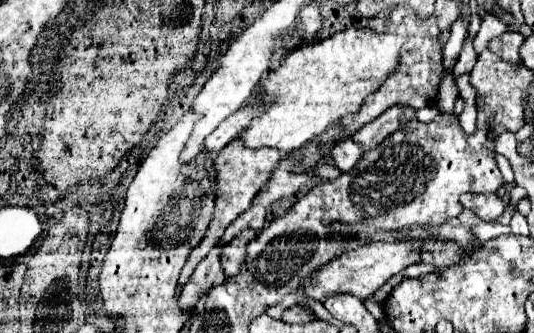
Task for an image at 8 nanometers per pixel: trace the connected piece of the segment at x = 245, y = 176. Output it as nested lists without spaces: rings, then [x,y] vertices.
[[[239,137],[233,139],[229,145],[225,145],[225,149],[221,149],[217,153],[217,179],[219,179],[219,189],[217,189],[217,209],[213,215],[213,221],[201,241],[201,245],[197,245],[193,249],[193,253],[189,253],[189,261],[185,263],[185,269],[181,271],[181,281],[179,281],[179,291],[185,285],[185,281],[189,279],[189,275],[195,271],[195,267],[199,265],[199,261],[211,251],[211,247],[223,237],[225,229],[229,223],[233,223],[245,209],[251,207],[253,199],[257,197],[257,193],[271,181],[271,175],[275,171],[275,167],[279,165],[281,157],[277,149],[271,147],[261,147],[261,149],[251,149],[247,147]]]

